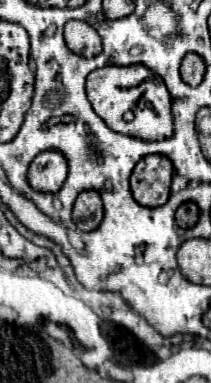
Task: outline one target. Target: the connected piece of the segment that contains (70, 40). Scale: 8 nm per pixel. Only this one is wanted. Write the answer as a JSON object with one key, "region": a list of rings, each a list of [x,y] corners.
{"region":[[[70,20],[66,24],[64,40],[74,54],[80,54],[84,58],[94,58],[102,52],[102,40],[98,32],[90,24],[80,20]]]}

